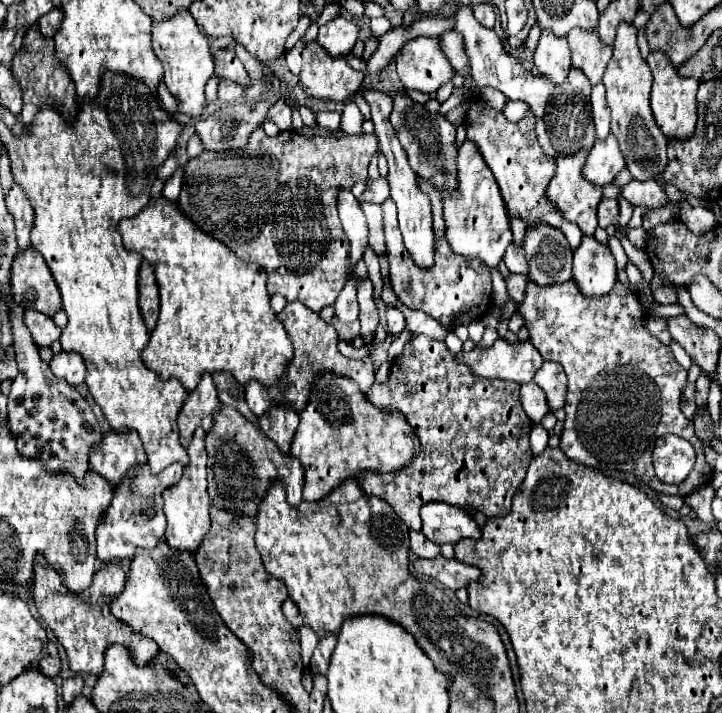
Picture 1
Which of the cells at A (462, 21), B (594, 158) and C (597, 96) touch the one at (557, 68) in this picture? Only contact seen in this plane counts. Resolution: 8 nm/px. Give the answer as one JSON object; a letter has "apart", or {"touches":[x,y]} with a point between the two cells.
{"A":{"touches":[546,79]},"B":"apart","C":"apart"}

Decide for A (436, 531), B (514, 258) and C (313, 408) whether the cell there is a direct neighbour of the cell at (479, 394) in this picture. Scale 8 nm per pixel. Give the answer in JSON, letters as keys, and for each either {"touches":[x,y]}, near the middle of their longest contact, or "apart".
{"A":{"touches":[442,502]},"B":"apart","C":{"touches":[410,428]}}

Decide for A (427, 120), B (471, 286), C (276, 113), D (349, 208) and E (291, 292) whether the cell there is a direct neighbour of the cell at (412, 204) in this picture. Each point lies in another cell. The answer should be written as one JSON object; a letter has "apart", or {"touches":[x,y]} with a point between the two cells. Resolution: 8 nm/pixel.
{"A":{"touches":[399,140]},"B":{"touches":[414,261]},"C":"apart","D":"apart","E":{"touches":[378,141]}}

